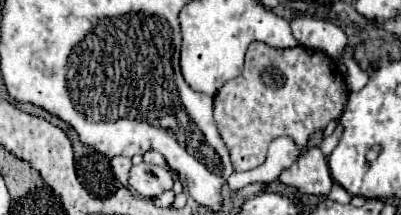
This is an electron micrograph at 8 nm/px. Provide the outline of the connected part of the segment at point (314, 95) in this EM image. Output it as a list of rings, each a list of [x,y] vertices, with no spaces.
[[[252,42],[242,74],[224,84],[214,98],[214,120],[230,152],[234,170],[240,172],[260,166],[268,144],[278,136],[292,138],[306,154],[312,134],[324,130],[330,120],[336,120],[346,102],[346,80],[328,54],[306,46],[280,50],[264,42]]]

